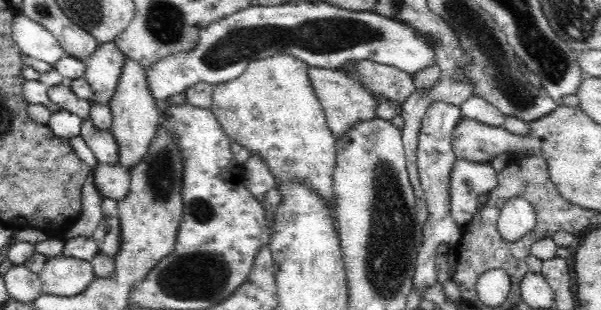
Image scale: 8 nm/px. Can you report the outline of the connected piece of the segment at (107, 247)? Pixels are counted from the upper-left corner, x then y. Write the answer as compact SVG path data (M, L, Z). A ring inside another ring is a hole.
M103 197L100 204L102 220L97 224L93 232L93 239L96 241L97 248L104 254L114 257L120 250L120 225L119 210L116 200Z

